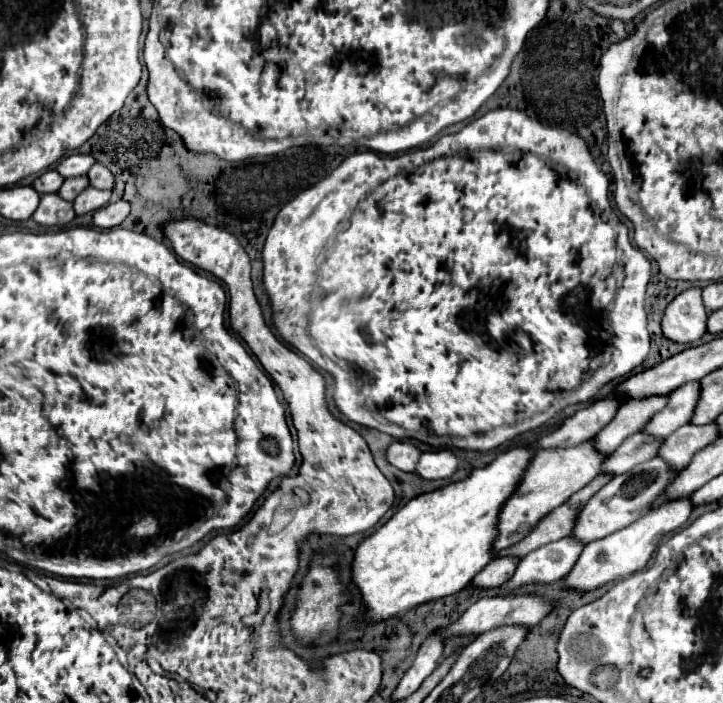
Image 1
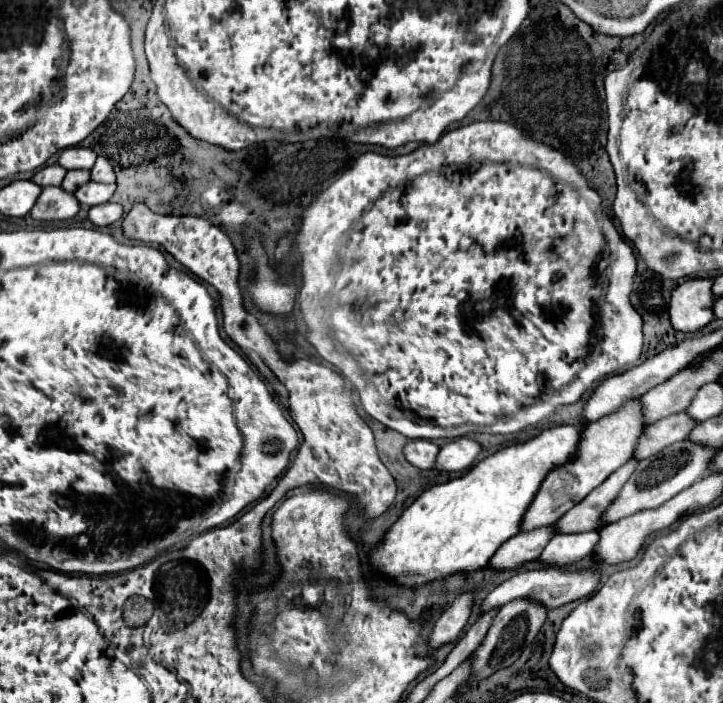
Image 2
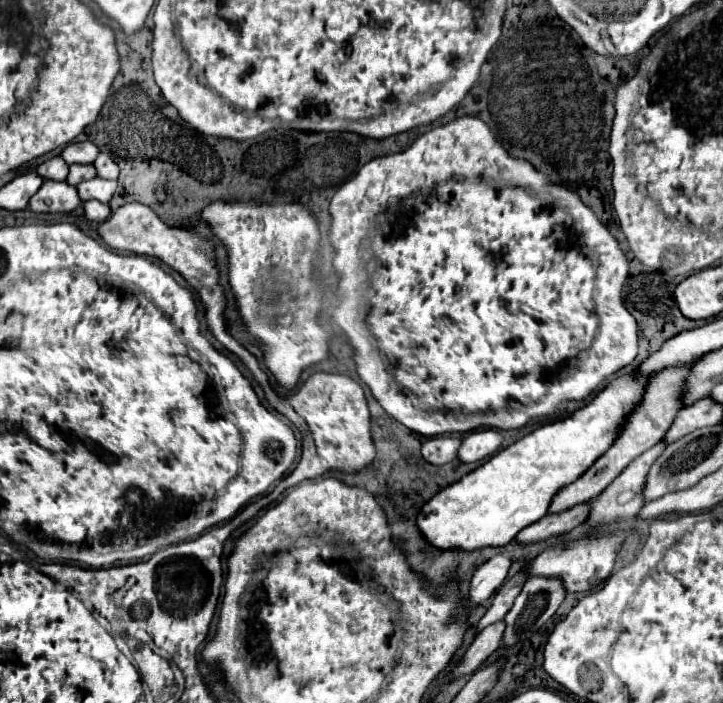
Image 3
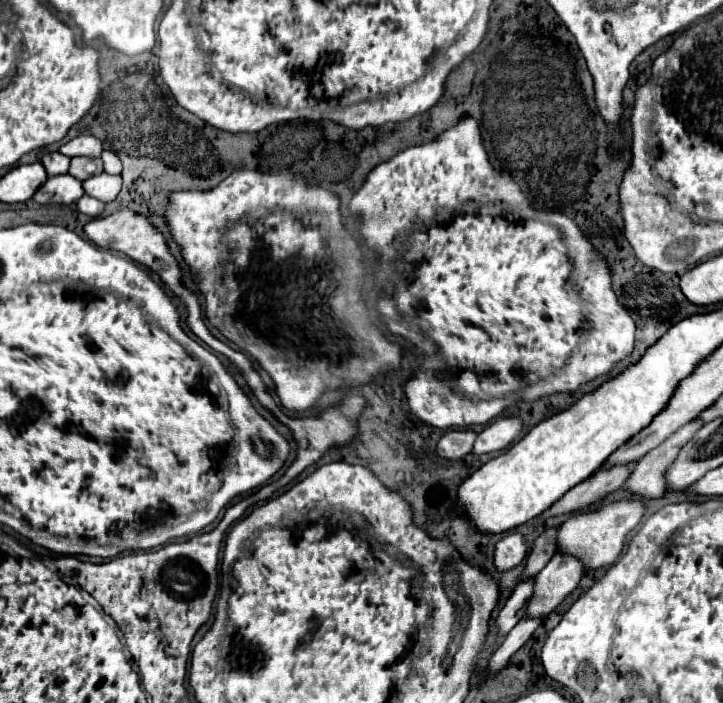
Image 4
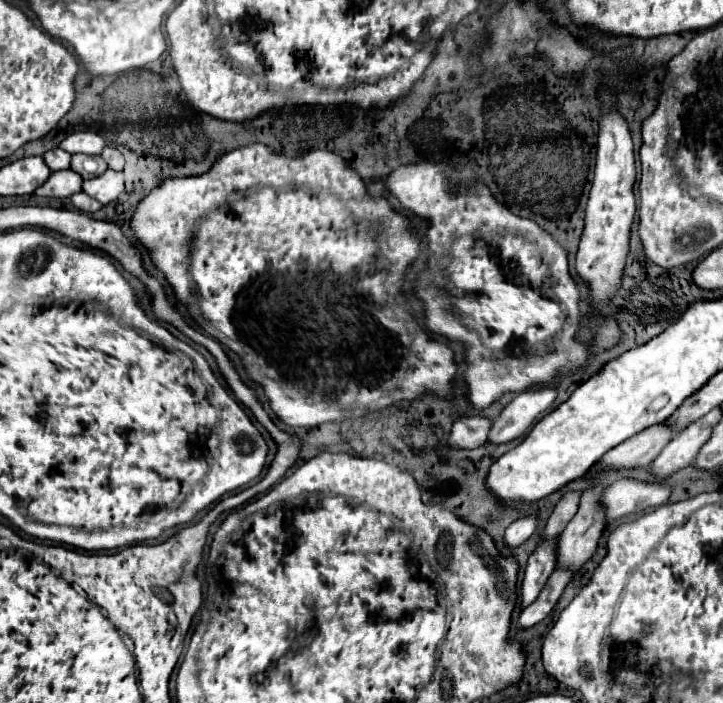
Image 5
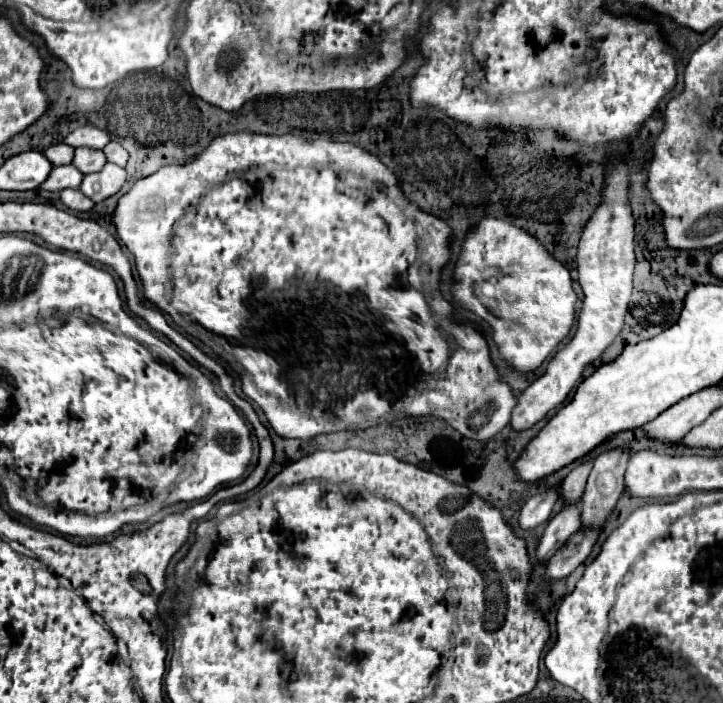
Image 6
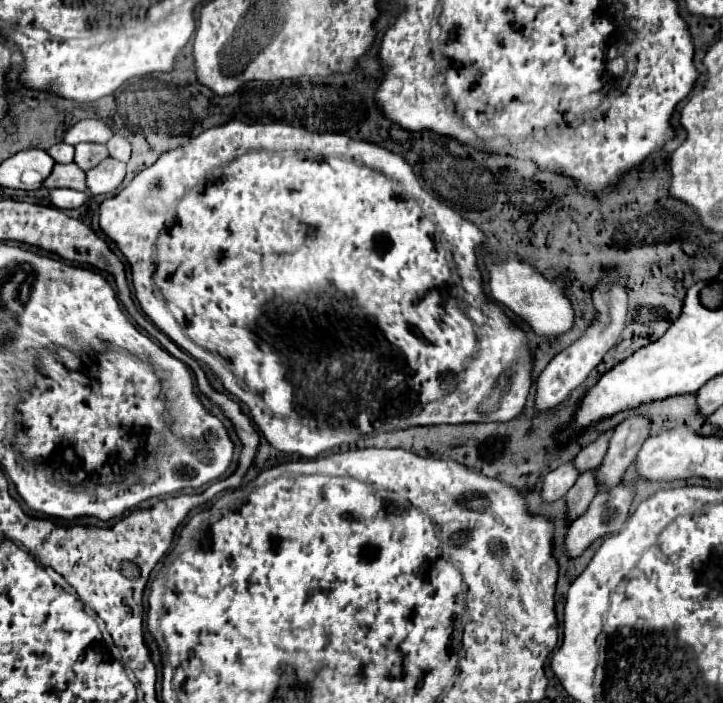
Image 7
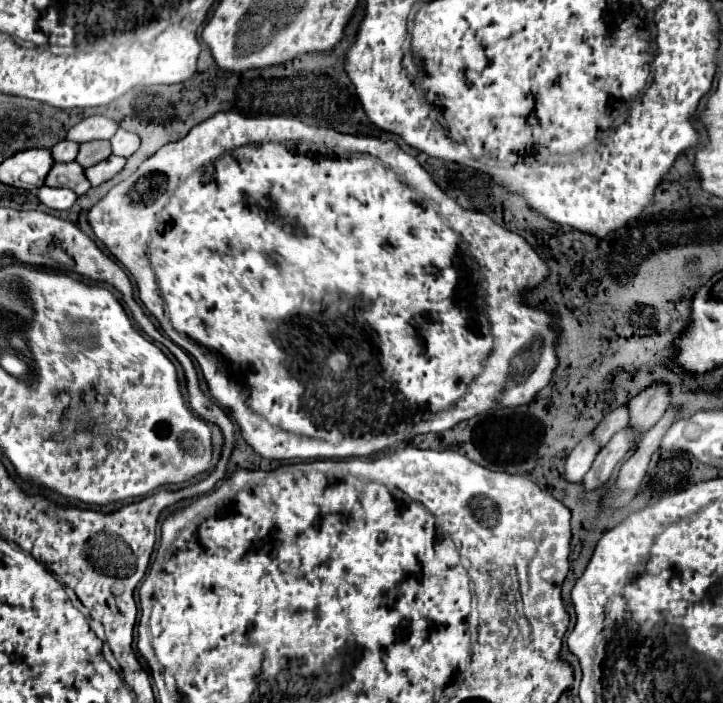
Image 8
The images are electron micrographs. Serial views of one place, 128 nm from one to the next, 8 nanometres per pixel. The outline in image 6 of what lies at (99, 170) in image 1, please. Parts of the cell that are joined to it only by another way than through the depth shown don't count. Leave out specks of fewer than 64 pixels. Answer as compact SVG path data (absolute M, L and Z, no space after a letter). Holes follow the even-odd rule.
M116 140L108 142L108 146L104 146L104 154L106 154L108 162L114 162L114 164L118 164L118 166L126 166L128 152L120 146L120 142L116 142Z

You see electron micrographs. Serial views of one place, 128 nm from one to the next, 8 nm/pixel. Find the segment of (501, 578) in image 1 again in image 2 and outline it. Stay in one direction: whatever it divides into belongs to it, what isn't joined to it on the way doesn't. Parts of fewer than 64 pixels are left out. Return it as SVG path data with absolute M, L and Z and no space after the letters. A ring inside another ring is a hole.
M542 526L540 530L530 530L524 534L518 532L500 546L500 550L490 560L490 566L498 570L508 570L508 568L518 568L528 560L536 560L542 554L544 546L554 536L556 536L556 526Z

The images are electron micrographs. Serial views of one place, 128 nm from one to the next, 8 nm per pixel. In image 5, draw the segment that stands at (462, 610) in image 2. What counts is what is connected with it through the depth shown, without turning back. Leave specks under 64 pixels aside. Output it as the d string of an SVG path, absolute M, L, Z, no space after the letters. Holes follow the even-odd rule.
M530 514L530 516L524 516L524 518L518 518L516 522L512 522L508 528L506 528L506 536L504 536L504 542L514 548L514 546L520 546L522 542L526 542L532 532L536 530L536 524L538 524L538 516Z

